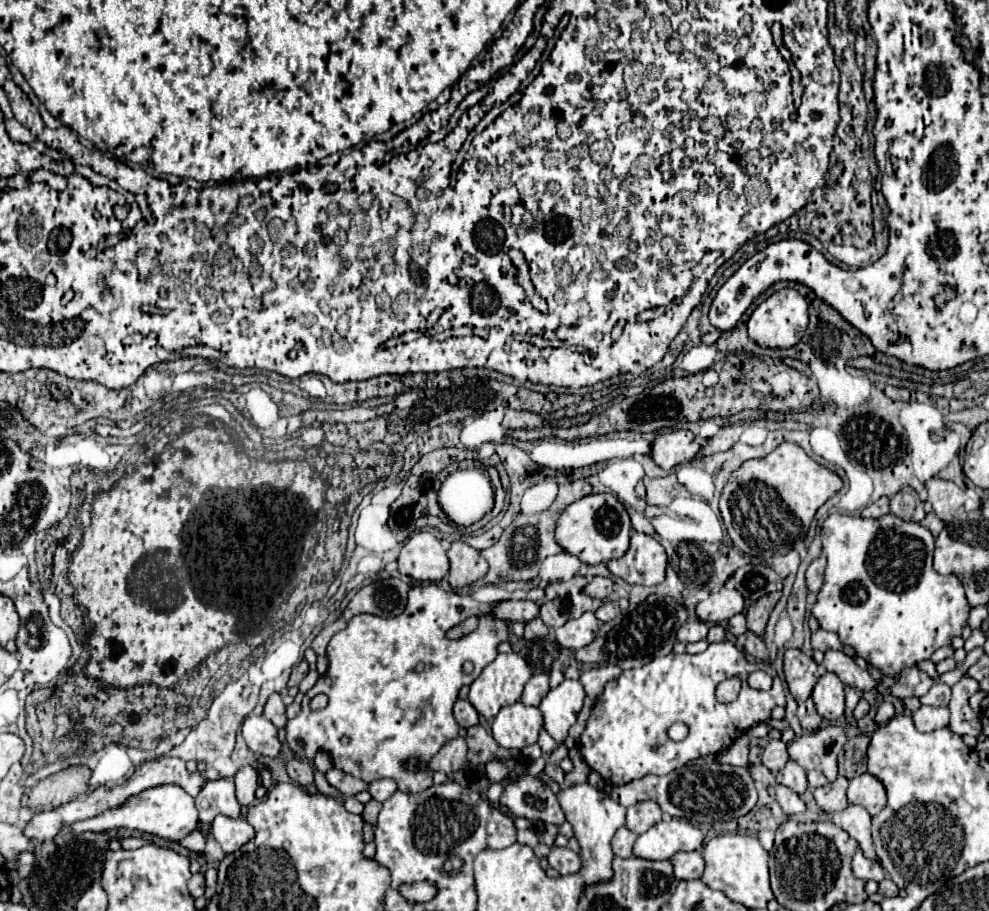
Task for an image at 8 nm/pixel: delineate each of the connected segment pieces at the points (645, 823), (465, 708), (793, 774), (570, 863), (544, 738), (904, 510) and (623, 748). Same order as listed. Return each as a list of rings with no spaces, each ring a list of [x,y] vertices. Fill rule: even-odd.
[[[646,800],[646,802],[638,802],[638,804],[628,808],[626,828],[636,832],[636,834],[644,834],[650,826],[654,826],[660,820],[662,820],[660,806],[652,800]]]
[[[458,700],[454,704],[454,716],[462,728],[470,728],[478,724],[478,712],[468,700]]]
[[[788,762],[778,774],[776,774],[776,782],[788,786],[790,790],[794,790],[796,794],[804,794],[806,788],[808,788],[808,782],[806,782],[806,770],[802,766],[798,766],[796,762]]]
[[[552,848],[552,852],[548,854],[548,862],[554,870],[558,870],[562,876],[566,874],[574,874],[580,870],[580,856],[576,852],[572,852],[570,848]]]
[[[542,730],[542,732],[540,732],[538,744],[540,744],[540,748],[542,748],[542,752],[544,752],[544,754],[552,754],[552,752],[558,748],[558,744],[554,742],[554,738],[552,738],[546,730]]]
[[[912,486],[902,488],[898,494],[890,498],[890,512],[902,520],[910,522],[920,522],[926,512],[924,512],[924,502],[920,500],[918,492]]]
[[[716,642],[710,644],[702,654],[666,654],[662,658],[654,658],[642,668],[630,668],[620,674],[620,678],[610,680],[602,692],[602,696],[596,700],[592,714],[588,718],[586,730],[580,736],[580,752],[586,760],[586,764],[596,770],[604,782],[608,784],[628,784],[632,780],[640,780],[646,774],[664,776],[672,770],[684,766],[690,760],[696,760],[700,756],[714,756],[720,750],[726,750],[734,744],[736,738],[740,738],[744,732],[748,732],[752,726],[764,722],[770,718],[770,712],[774,706],[786,706],[784,688],[776,674],[776,670],[768,662],[748,662],[744,652],[740,652],[732,642]],[[754,670],[764,670],[774,678],[774,684],[770,692],[754,690],[748,684],[742,684],[742,690],[734,702],[720,704],[716,700],[716,686],[722,680],[732,678],[734,674],[742,676],[742,682],[746,682],[748,674]],[[674,722],[684,722],[690,728],[690,736],[682,742],[674,742],[668,738],[668,728]]]

